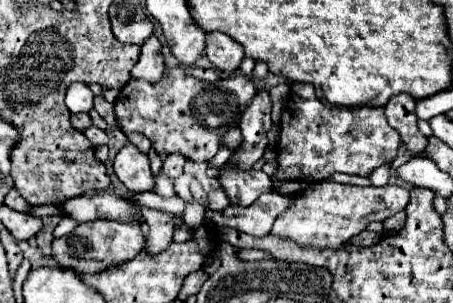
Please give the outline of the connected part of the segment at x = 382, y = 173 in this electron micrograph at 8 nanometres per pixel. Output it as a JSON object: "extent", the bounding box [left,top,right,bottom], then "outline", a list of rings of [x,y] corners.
{"extent":[369,166,391,186],"outline":[[[379,166],[371,176],[369,180],[373,182],[373,186],[385,186],[389,182],[389,176],[391,176],[391,166]]]}

